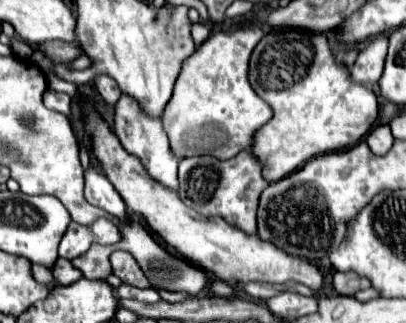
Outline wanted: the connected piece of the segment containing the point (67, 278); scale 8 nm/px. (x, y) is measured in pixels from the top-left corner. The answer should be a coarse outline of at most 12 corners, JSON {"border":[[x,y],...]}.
{"border":[[58,259],[52,273],[60,285],[70,285],[82,273],[68,259]]}

